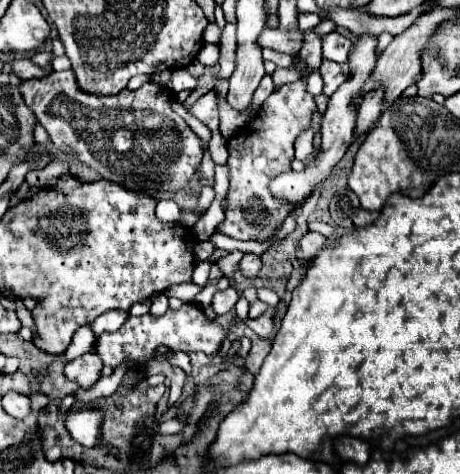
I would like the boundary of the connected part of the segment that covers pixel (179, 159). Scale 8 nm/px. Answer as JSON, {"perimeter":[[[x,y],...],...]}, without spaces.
{"perimeter":[[[68,69],[62,73],[54,71],[42,79],[22,81],[20,93],[24,103],[32,109],[38,123],[50,135],[56,149],[96,169],[104,179],[118,183],[126,189],[132,189],[136,193],[148,193],[150,189],[180,191],[196,171],[198,163],[202,161],[204,149],[200,137],[186,125],[182,117],[178,117],[170,109],[170,101],[172,101],[170,95],[162,91],[162,87],[156,83],[144,83],[138,91],[122,91],[122,95],[114,95],[114,99],[110,99],[110,97],[86,95],[84,91],[78,91],[78,85],[74,83],[74,73]]]}

